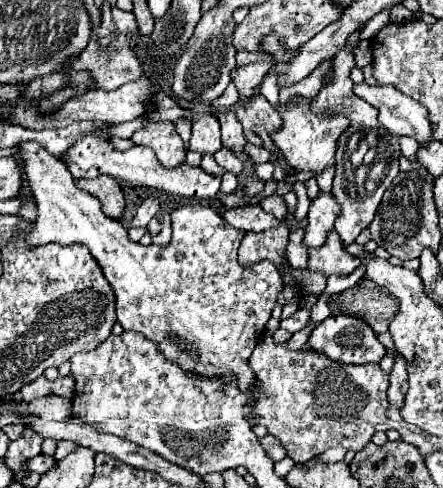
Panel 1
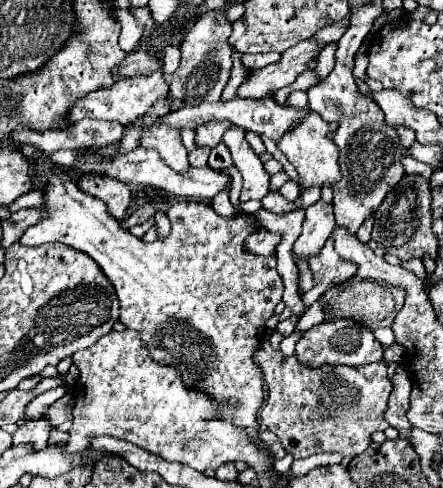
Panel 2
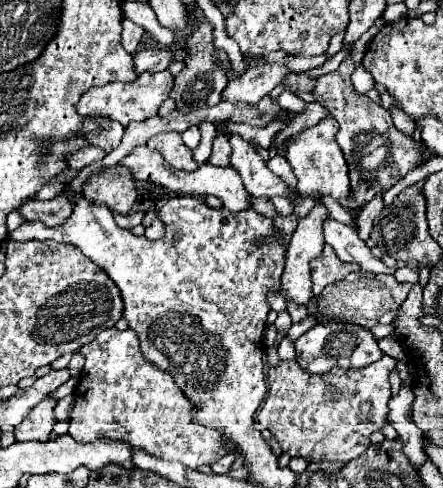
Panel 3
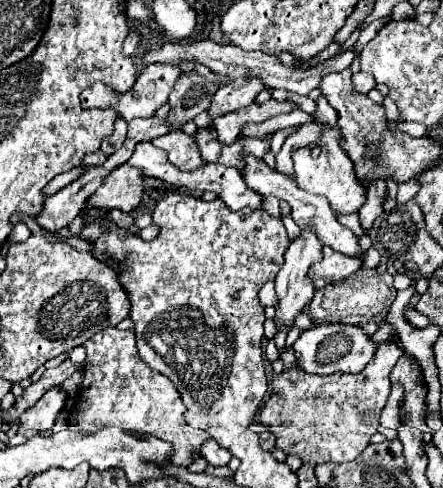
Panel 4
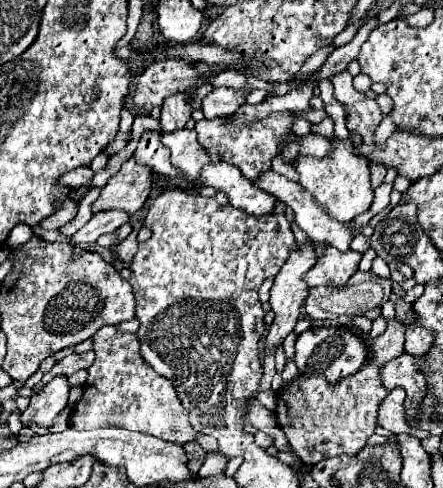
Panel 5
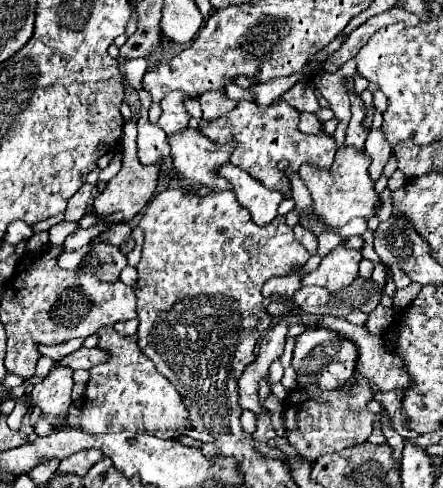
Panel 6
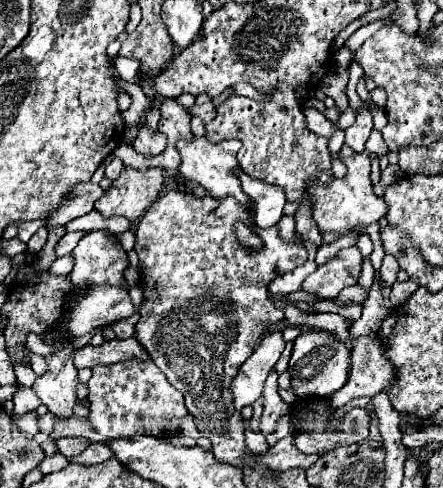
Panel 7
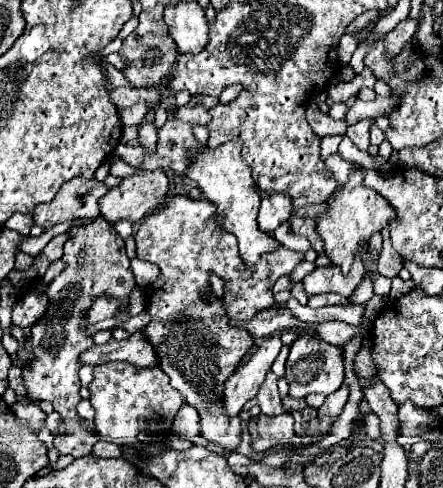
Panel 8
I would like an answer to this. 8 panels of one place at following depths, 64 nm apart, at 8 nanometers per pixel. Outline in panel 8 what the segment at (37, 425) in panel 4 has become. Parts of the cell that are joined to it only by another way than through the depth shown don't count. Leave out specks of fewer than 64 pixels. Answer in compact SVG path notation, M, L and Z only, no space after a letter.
M96 218L88 226L78 226L70 230L70 240L64 244L64 256L62 260L68 264L68 268L56 276L48 286L48 298L50 308L46 318L42 318L38 324L32 326L32 336L26 340L26 348L34 352L34 360L30 360L30 368L22 372L24 386L28 394L36 400L46 400L54 406L56 412L60 412L68 434L56 436L54 446L61 455L70 455L74 458L86 456L90 448L98 442L92 430L86 430L76 414L76 404L80 402L80 352L88 350L92 346L92 338L86 336L86 328L82 324L86 322L84 312L90 308L90 304L102 296L114 296L122 302L120 312L116 314L118 320L126 322L130 318L128 308L128 296L132 288L136 286L134 274L130 270L130 258L124 250L124 240L114 232L112 224L108 224L104 218Z

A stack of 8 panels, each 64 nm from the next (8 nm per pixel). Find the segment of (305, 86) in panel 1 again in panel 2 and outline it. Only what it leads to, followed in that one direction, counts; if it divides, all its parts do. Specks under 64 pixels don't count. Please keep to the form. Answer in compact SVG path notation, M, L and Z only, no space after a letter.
M332 44L332 46L324 48L322 56L318 56L318 64L314 68L314 74L316 74L316 82L314 84L324 80L332 72L332 68L334 68L334 52L336 52L336 46Z

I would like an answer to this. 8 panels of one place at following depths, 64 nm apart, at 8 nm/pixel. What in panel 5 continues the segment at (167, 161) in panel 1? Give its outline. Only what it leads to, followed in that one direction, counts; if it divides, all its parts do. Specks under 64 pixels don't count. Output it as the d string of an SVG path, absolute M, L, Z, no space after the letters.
M182 128L170 134L164 134L160 142L170 148L170 160L176 168L180 168L188 178L196 178L202 166L218 162L220 156L208 156L206 150L198 144L196 132Z

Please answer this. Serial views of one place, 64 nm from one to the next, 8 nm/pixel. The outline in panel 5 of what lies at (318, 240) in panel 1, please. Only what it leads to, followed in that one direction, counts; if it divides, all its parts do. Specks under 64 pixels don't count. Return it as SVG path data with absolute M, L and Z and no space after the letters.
M306 242L306 244L298 244L296 250L290 252L286 264L280 268L280 272L276 274L274 278L274 286L272 286L272 296L270 296L270 306L276 314L270 330L268 330L268 336L266 336L266 346L270 348L276 348L296 326L298 318L300 318L300 310L302 310L302 304L308 296L308 290L310 286L304 282L304 272L308 272L308 268L312 268L312 264L316 264L316 252L314 252L314 244L312 242Z

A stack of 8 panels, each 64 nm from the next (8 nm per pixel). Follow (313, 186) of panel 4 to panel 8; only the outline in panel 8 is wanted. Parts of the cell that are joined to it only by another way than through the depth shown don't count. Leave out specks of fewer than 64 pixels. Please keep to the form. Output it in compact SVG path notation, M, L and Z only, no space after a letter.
M356 164L356 168L350 172L348 182L344 186L340 186L340 190L336 190L326 200L326 204L328 204L328 210L318 214L316 230L320 232L322 240L326 242L326 254L332 258L334 264L338 264L342 268L344 274L348 274L356 252L360 252L360 256L364 256L360 242L370 240L372 232L376 232L384 224L388 224L394 218L394 210L384 200L384 196L380 196L376 190L364 186L364 166L360 166L360 164Z

